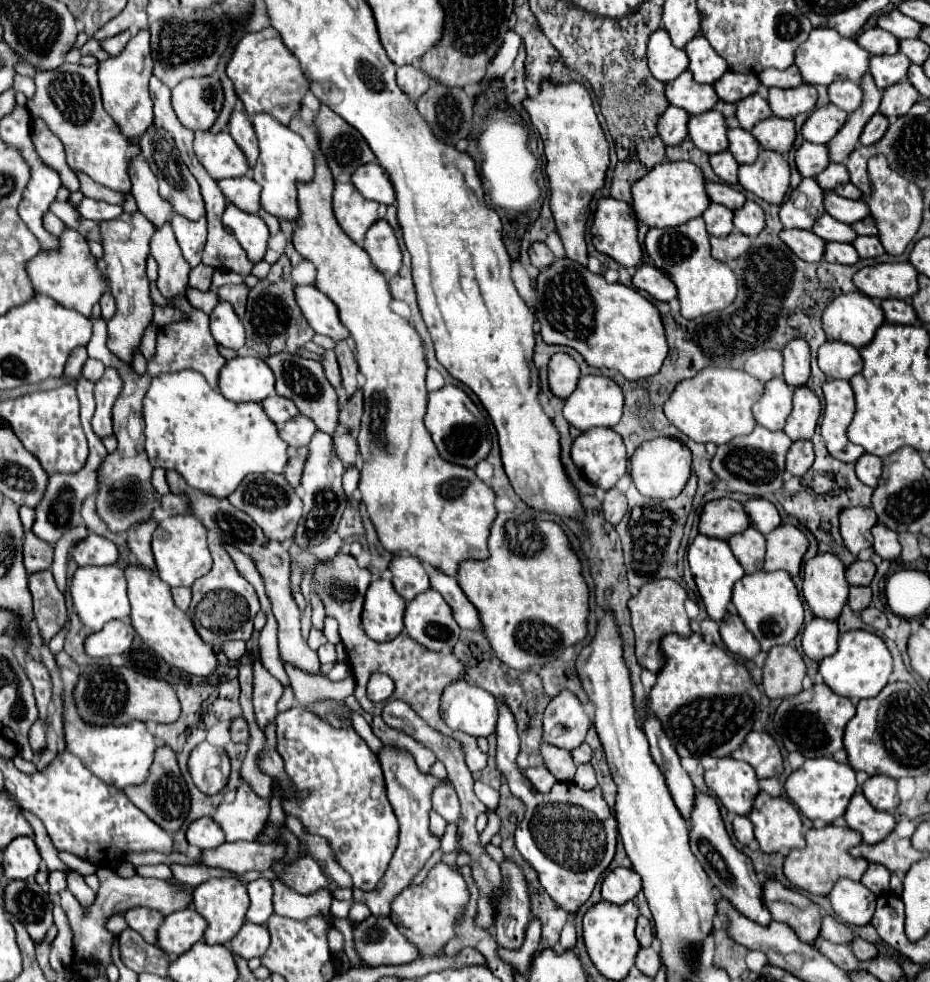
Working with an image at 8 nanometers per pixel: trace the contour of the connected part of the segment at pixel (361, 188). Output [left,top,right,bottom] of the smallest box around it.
[351,163,395,205]

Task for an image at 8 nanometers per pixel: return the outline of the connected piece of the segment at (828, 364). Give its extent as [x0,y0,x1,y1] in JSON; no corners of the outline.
[817,341,863,379]

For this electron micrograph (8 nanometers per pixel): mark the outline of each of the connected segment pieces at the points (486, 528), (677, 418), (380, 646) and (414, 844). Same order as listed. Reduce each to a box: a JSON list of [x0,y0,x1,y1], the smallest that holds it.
[[293,147,497,577],[665,367,763,445],[313,553,487,773],[353,745,441,915]]

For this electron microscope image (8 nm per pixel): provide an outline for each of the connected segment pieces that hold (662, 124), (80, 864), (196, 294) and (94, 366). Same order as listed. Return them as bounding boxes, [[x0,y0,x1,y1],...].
[[659,105,689,145],[59,852,98,876],[187,287,219,315],[83,359,105,381]]

